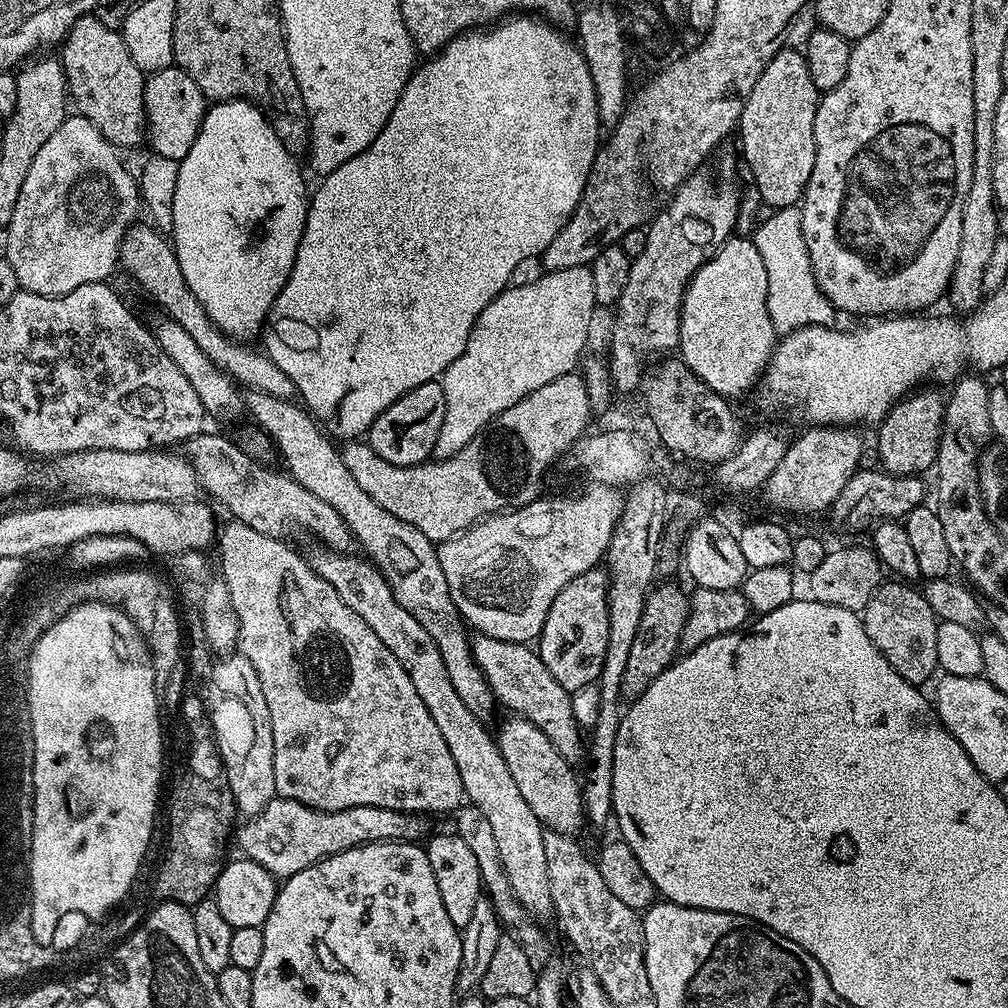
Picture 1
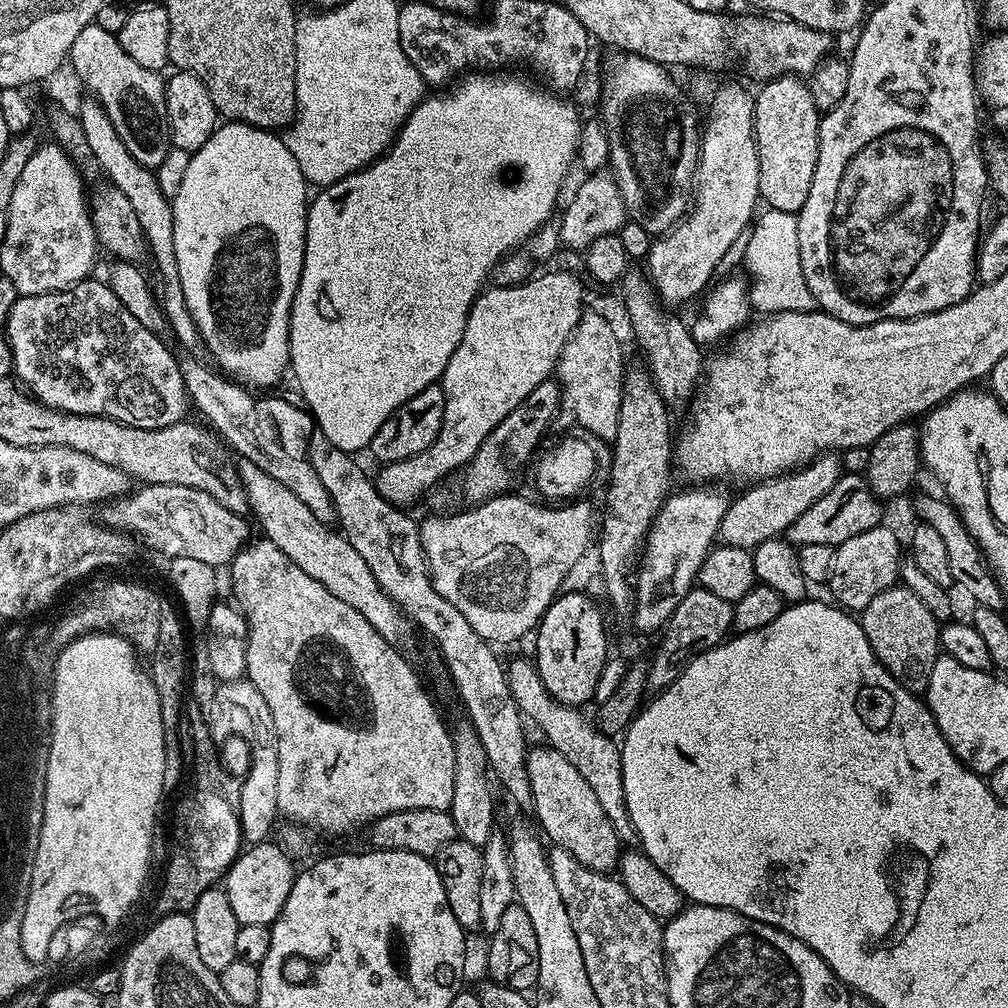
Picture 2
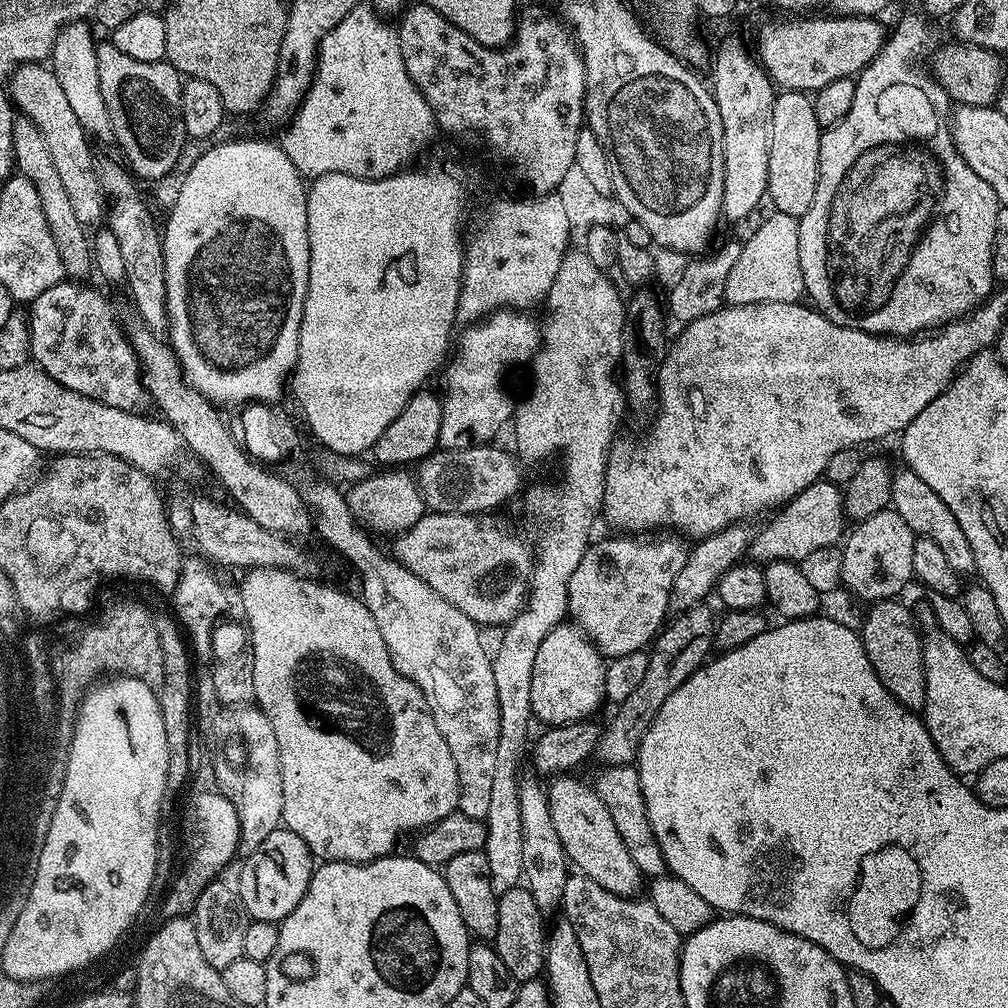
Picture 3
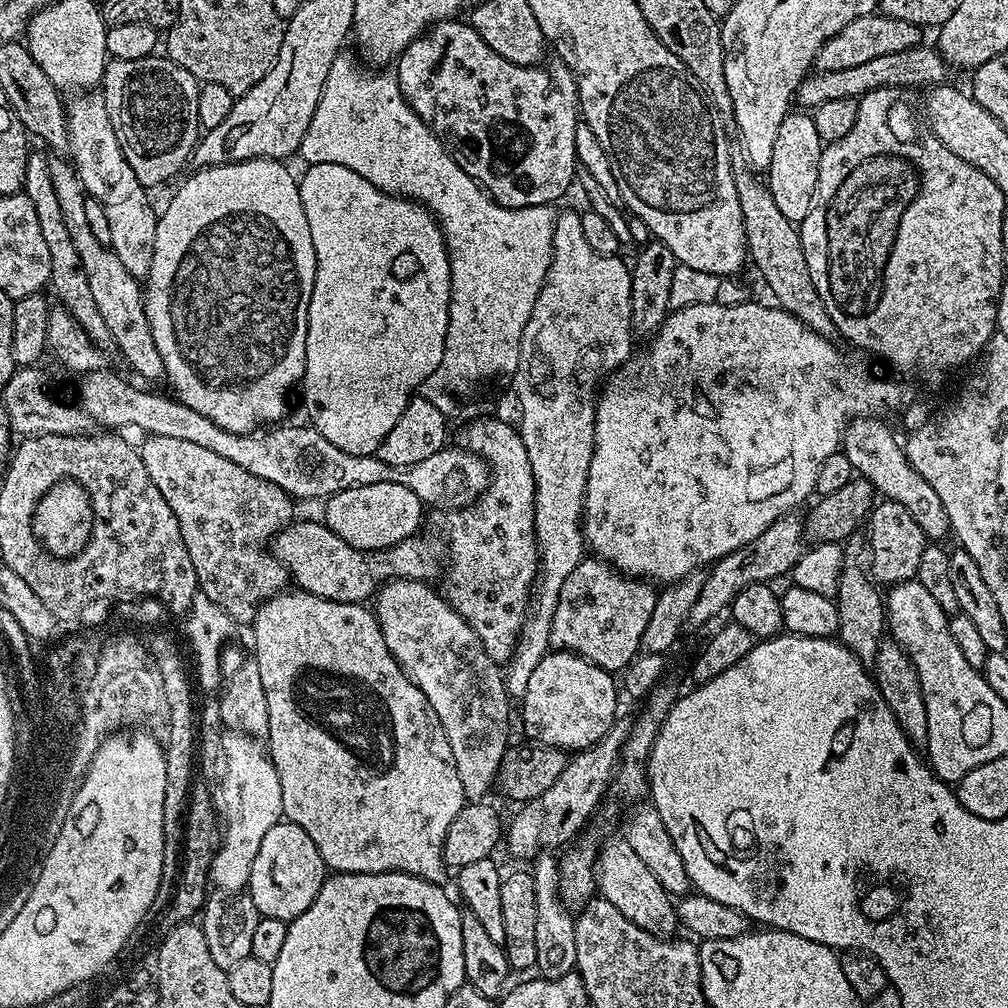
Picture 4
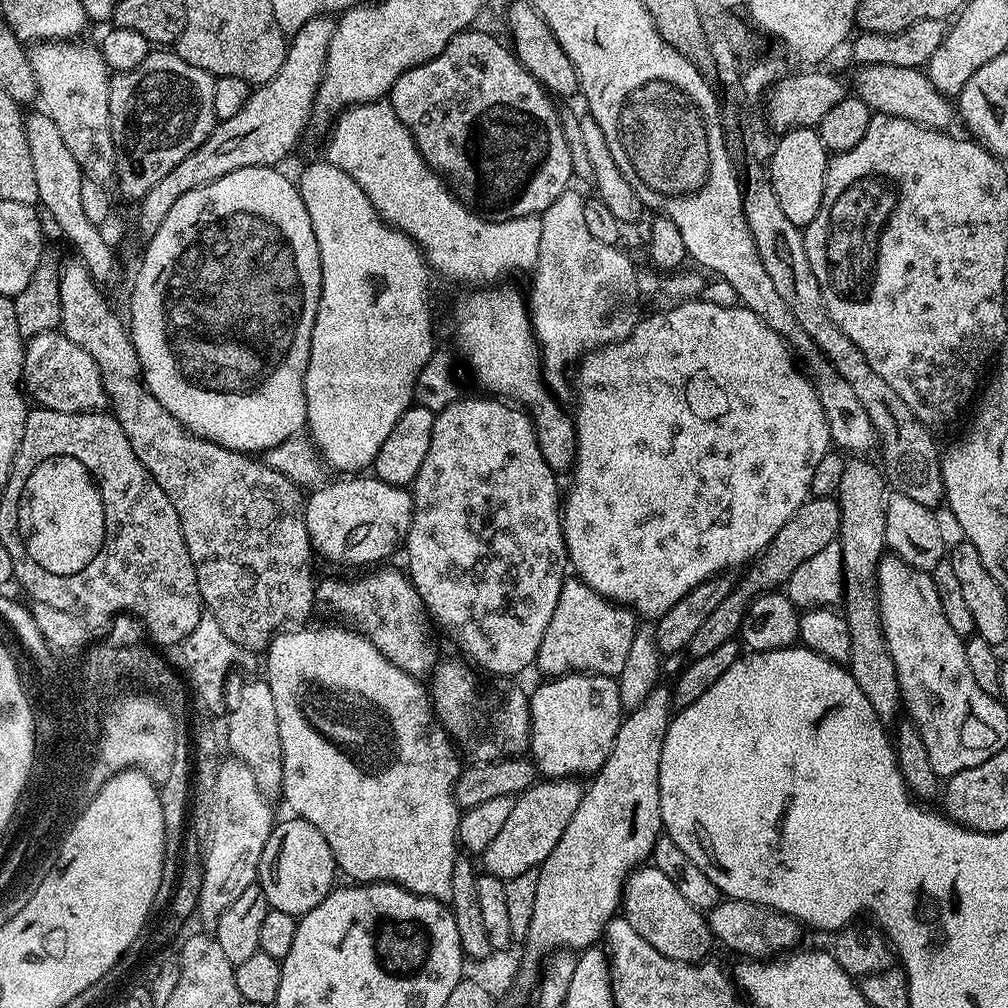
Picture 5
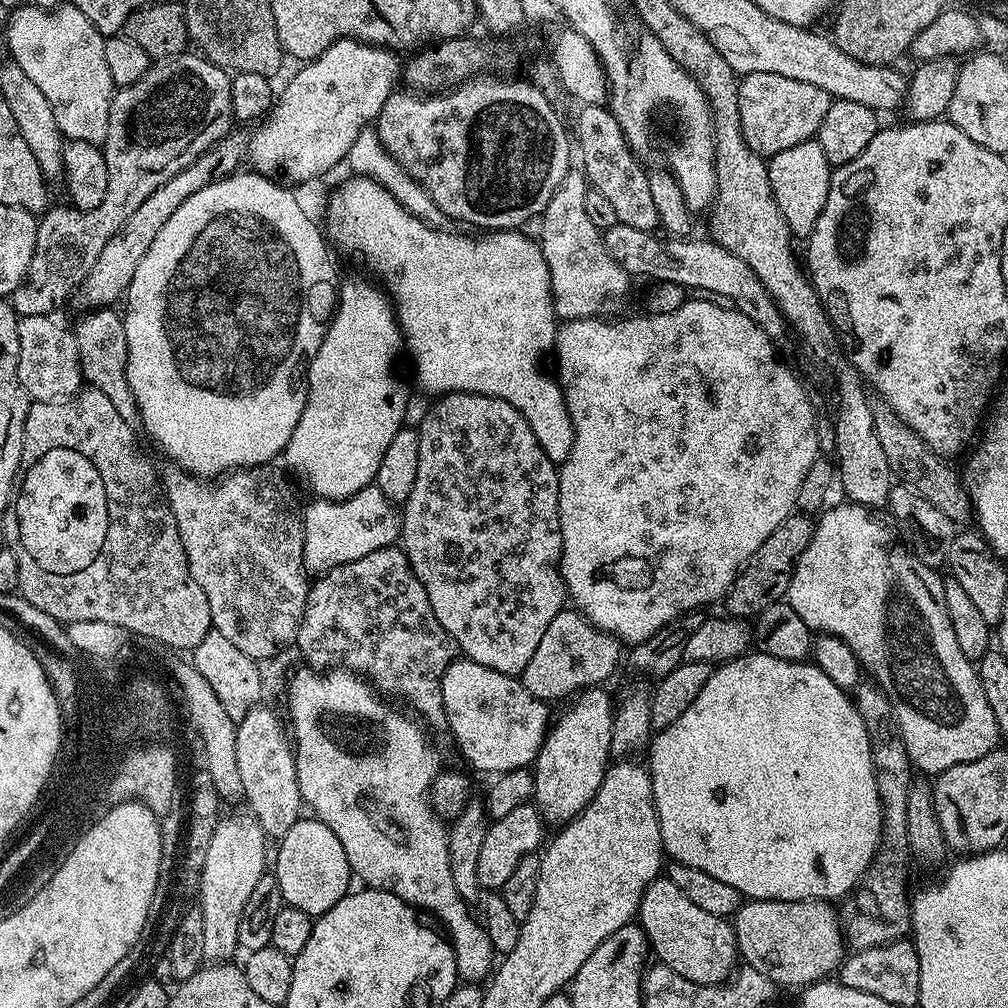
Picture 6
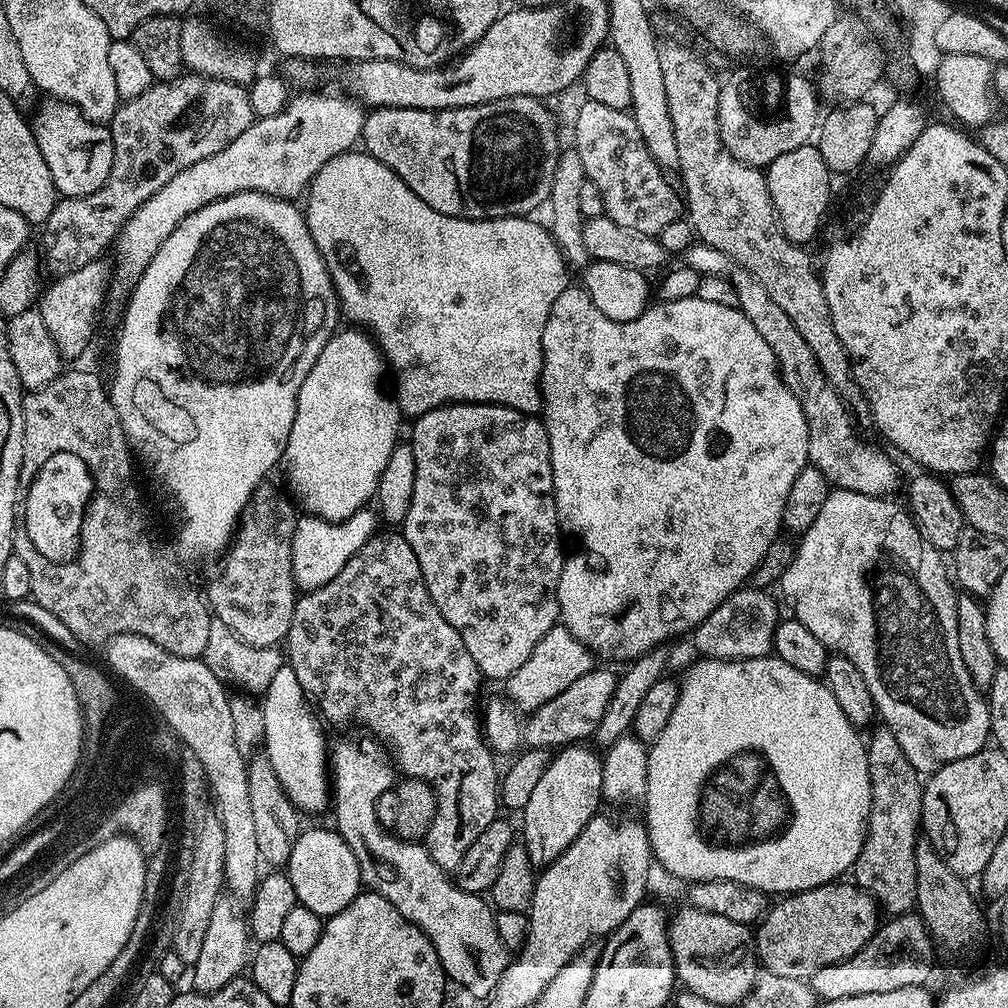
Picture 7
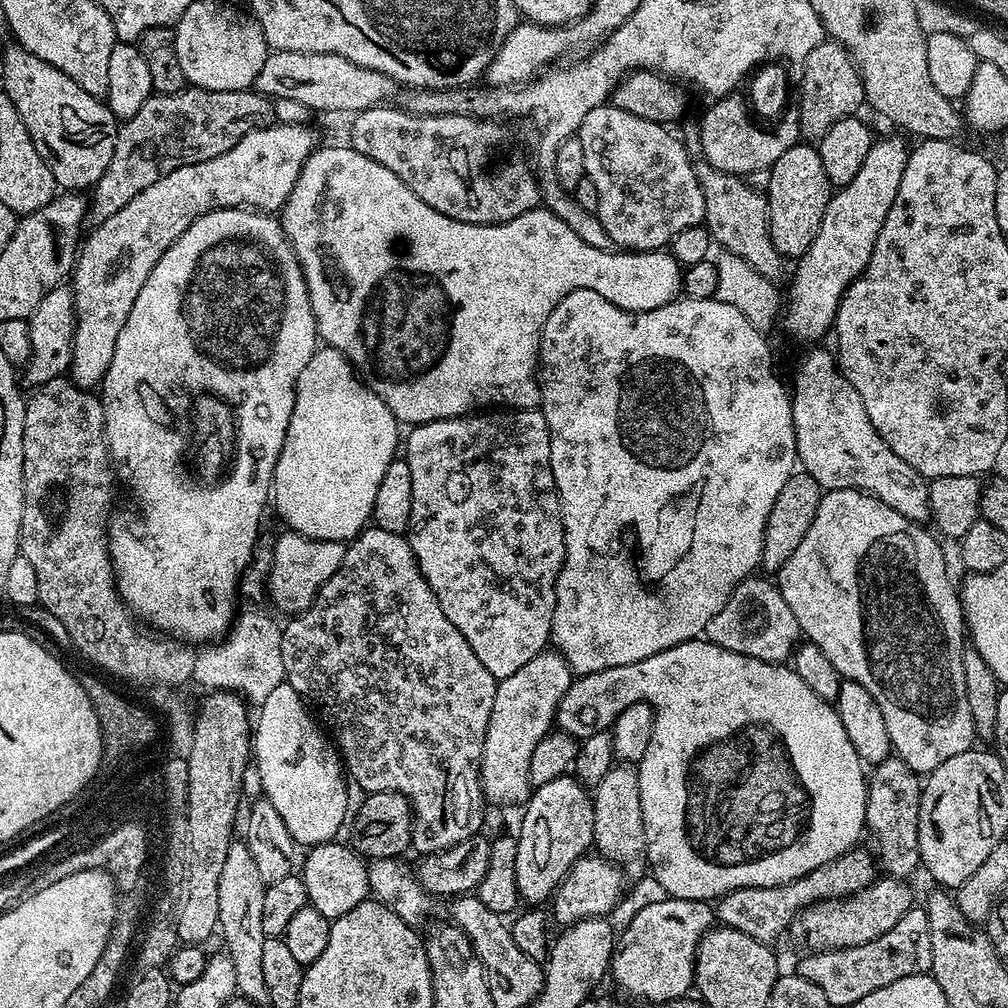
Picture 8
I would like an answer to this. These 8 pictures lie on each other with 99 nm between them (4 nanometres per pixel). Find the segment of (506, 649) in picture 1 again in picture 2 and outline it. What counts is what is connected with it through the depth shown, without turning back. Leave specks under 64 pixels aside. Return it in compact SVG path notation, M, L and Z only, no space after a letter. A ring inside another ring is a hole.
M528 660L507 661L506 675L508 689L514 698L517 708L529 721L540 727L540 732L545 736L547 743L554 750L558 750L590 782L590 790L598 798L602 810L606 810L606 818L614 826L616 835L628 846L639 845L640 839L632 825L632 819L628 816L624 787L622 786L622 762L620 761L620 749L613 737L605 736L591 719L583 716L579 707L571 704L559 704L546 690L542 678L538 674L535 663ZM529 716L529 717L528 717Z

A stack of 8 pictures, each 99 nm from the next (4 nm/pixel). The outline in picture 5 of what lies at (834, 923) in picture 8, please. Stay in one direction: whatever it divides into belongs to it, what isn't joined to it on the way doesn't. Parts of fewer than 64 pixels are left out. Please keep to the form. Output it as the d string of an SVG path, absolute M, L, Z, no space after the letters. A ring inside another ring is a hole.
M723 899L709 909L706 919L713 937L719 943L721 941L726 947L739 951L739 955L755 959L770 958L793 949L802 931L799 921L792 916L745 900Z

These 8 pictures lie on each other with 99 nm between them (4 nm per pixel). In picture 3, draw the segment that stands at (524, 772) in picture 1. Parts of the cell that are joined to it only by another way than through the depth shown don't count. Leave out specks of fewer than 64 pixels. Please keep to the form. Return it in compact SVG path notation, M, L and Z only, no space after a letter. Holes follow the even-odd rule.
M560 774L552 785L547 785L548 810L554 830L564 847L564 855L574 865L575 871L582 876L589 876L598 886L610 890L619 896L635 897L640 888L642 873L634 866L634 858L630 858L630 850L626 850L626 842L622 842L622 834L618 834L618 826L614 826L614 818L610 818L610 810L606 810L606 802L598 798L595 787L575 780L575 775Z

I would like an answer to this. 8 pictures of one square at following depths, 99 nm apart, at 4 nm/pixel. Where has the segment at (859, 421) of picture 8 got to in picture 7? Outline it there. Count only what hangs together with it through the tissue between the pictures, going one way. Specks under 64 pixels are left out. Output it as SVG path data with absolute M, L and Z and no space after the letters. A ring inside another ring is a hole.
M703 242L694 243L683 253L682 260L685 265L700 273L701 277L727 277L733 290L737 292L740 311L746 314L746 318L750 318L750 323L758 329L758 334L762 334L766 346L770 346L780 377L784 379L786 386L790 386L794 398L798 398L806 414L809 465L822 470L833 489L845 488L867 496L891 497L892 491L900 484L900 472L896 469L895 462L882 449L875 448L862 437L856 436L856 428L852 425L853 413L844 399L836 393L826 374L822 374L818 358L814 358L814 350L806 346L806 338L802 338L802 334L794 330L794 322L790 322L782 306L778 306L778 302L774 302L774 298L766 294L766 286L762 286L762 282L758 282L758 278L751 276L745 268L734 267L731 258L722 254L722 250L714 250L714 246Z

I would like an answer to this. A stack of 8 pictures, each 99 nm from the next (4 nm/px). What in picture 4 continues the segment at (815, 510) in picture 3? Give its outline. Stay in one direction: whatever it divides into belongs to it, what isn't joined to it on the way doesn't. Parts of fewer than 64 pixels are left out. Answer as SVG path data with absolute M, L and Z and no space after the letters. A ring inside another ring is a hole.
M796 514L778 518L769 528L762 530L762 534L754 538L754 542L726 554L707 569L702 594L698 594L698 602L690 606L687 627L700 628L703 624L710 623L723 608L725 611L731 605L734 597L746 590L746 586L776 582L779 576L787 577L804 551L806 541L803 519L799 515L796 517Z

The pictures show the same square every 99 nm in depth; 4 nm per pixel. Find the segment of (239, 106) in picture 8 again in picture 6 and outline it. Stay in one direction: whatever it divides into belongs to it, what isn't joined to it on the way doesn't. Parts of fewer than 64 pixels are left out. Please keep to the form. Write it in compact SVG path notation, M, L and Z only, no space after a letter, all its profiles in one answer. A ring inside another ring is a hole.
M185 54L183 56L169 56L166 60L157 60L134 82L125 88L116 88L112 105L110 106L110 122L106 130L106 138L102 145L104 161L106 162L106 195L101 204L94 206L94 210L81 212L75 206L68 208L49 207L39 217L36 226L36 241L34 242L34 258L30 258L28 279L23 280L12 291L10 303L21 316L52 316L55 308L60 308L68 299L73 299L74 293L83 284L90 273L94 262L98 262L98 254L126 226L126 218L158 190L174 174L186 170L194 161L209 152L218 141L223 140L234 128L232 107L230 106L230 82L232 76L211 64L199 54Z

